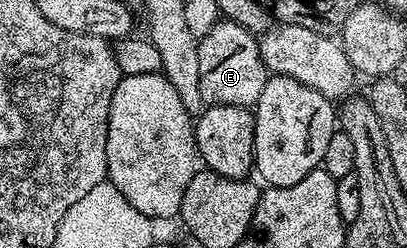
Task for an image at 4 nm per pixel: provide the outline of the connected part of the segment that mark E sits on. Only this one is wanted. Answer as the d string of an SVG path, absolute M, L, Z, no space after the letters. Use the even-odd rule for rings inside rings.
M221 18L215 27L197 41L199 54L199 94L202 105L227 104L252 109L263 86L271 75L265 69L265 60L261 57L258 37L243 26Z

